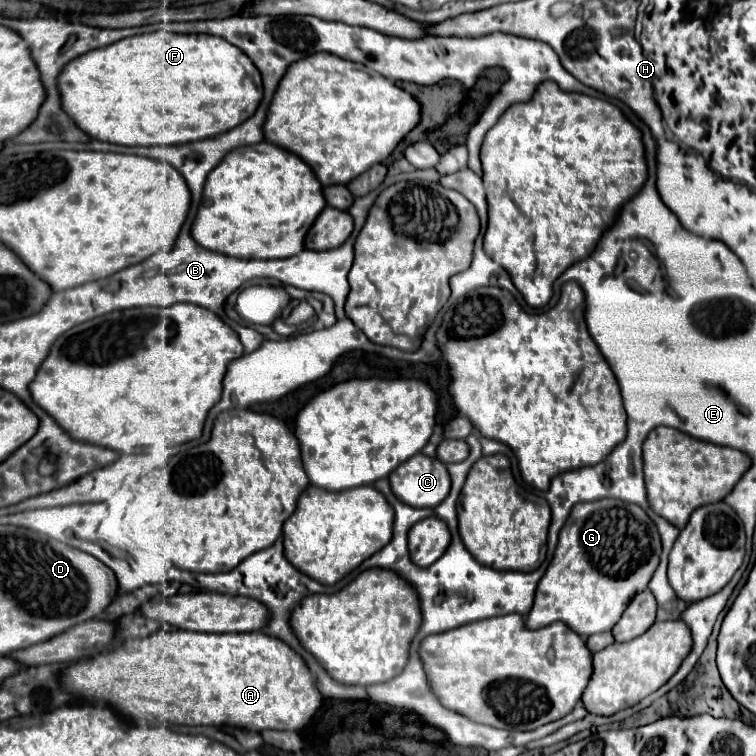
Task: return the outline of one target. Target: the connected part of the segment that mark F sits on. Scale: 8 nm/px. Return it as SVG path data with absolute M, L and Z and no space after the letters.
M154 31L120 39L108 47L88 51L64 65L58 75L62 109L90 139L116 145L178 145L208 139L246 121L260 103L260 73L222 37L180 35Z

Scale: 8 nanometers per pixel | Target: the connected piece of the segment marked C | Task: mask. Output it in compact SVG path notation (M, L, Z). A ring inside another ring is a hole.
M418 453L390 473L392 493L412 507L436 507L450 489L450 477L438 459Z

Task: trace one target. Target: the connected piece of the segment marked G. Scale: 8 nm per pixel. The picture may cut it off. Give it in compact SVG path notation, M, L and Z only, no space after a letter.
M618 499L576 503L564 527L560 529L554 557L536 587L534 605L526 615L526 629L540 629L540 627L546 627L548 623L562 621L580 637L590 637L594 633L610 631L620 619L620 615L624 613L624 609L628 607L630 599L638 591L646 589L660 561L660 553L662 553L660 535L652 519L638 505L624 503Z

